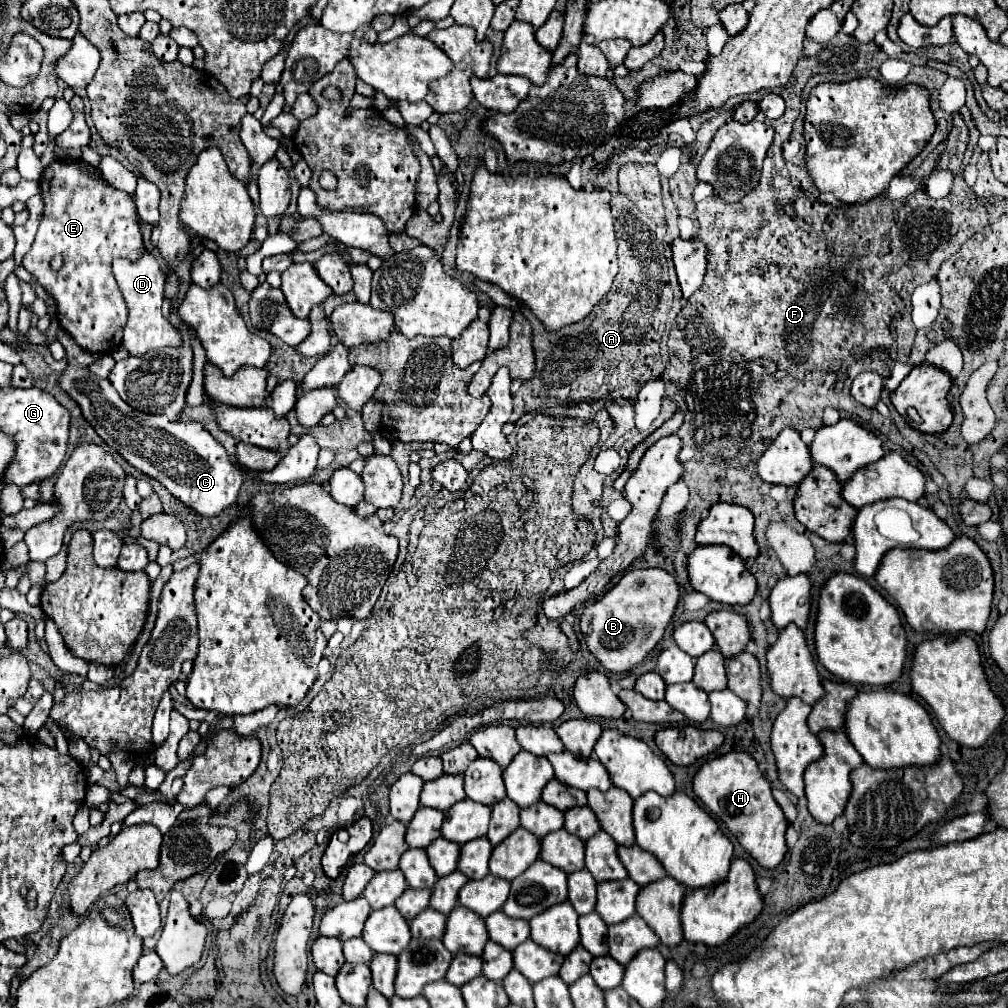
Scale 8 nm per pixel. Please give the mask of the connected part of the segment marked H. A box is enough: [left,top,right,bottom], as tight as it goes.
[692,752,788,868]

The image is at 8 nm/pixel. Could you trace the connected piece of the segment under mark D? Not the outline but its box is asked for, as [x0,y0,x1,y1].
[112,252,182,356]

